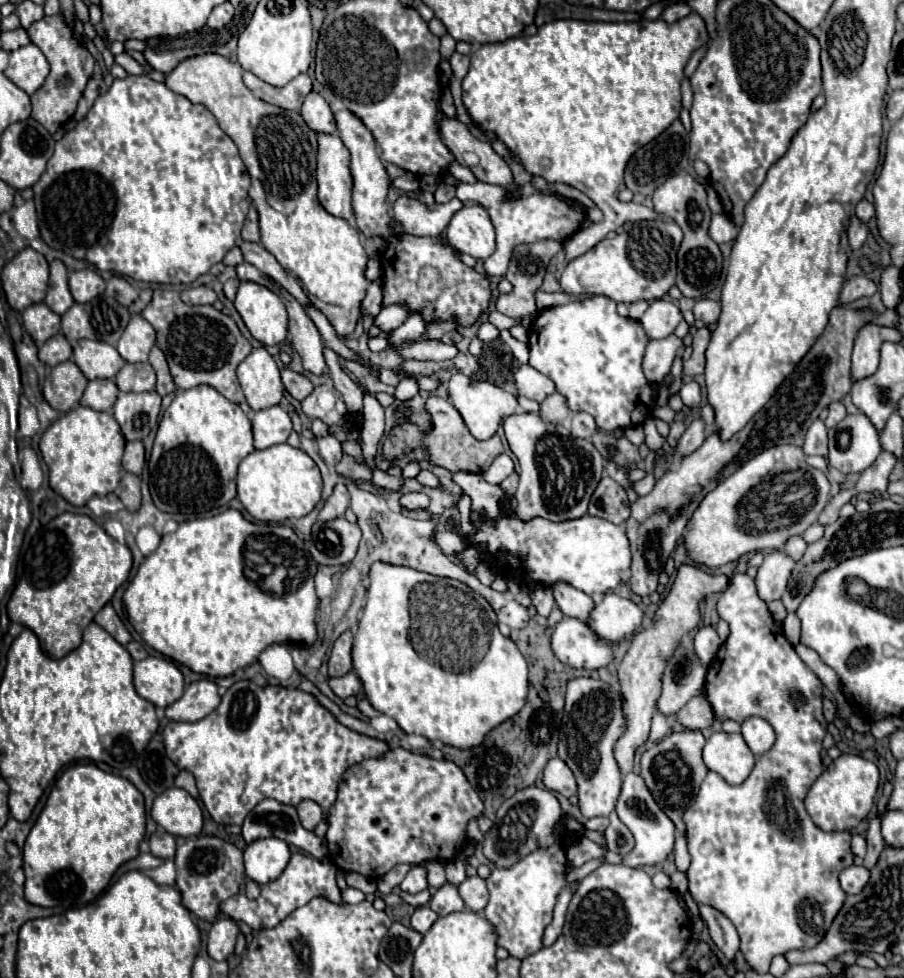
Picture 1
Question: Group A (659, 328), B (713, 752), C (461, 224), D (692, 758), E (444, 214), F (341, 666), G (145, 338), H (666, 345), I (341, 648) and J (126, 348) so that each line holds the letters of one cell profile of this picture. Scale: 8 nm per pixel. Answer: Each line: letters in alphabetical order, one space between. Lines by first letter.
A
B
C
D
E
F I
G J
H

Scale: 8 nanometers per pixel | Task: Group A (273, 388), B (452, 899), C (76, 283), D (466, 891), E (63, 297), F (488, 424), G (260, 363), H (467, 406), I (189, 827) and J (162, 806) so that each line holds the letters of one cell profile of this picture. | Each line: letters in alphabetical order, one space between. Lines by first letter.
A G
B
C
D
E
F H
I J

